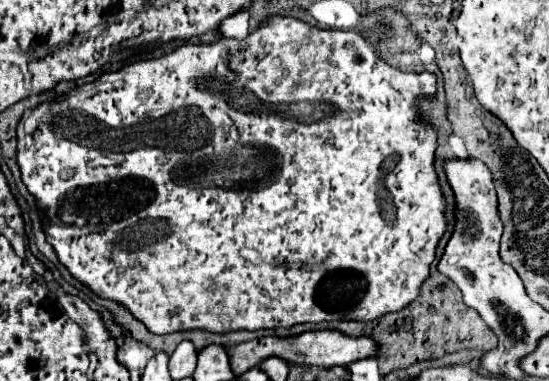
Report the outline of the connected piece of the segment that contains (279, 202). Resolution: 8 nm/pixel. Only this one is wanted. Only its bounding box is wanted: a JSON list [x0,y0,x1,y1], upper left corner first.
[17,16,447,334]

